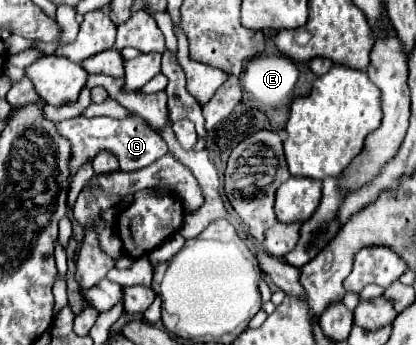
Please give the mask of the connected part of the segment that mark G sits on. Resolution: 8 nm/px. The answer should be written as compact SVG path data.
M80 115L80 117L56 123L56 129L60 131L60 135L64 135L70 141L70 147L72 147L72 155L68 161L70 177L74 177L78 173L78 169L84 167L86 163L92 163L94 155L100 151L112 153L120 163L120 171L138 171L168 153L166 141L154 129L150 129L148 123L144 119L140 119L138 115L128 115L124 119L114 119L114 117L88 119L88 117Z

